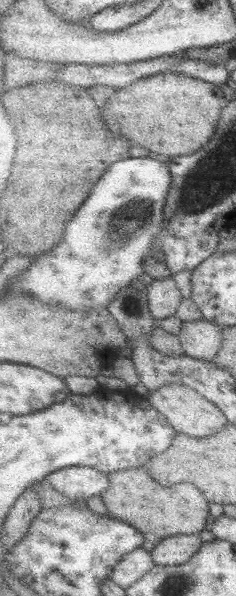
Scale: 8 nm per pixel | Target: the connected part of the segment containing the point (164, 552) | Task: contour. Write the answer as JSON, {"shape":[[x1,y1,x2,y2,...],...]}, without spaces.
{"shape":[[200,533,173,535,162,540,152,552,158,565,183,565,201,551,203,544]]}

